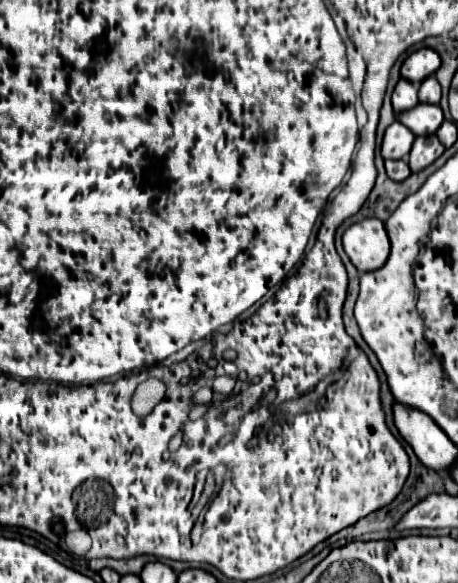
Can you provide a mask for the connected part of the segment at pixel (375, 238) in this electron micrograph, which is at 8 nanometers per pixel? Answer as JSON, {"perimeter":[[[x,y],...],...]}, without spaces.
{"perimeter":[[[366,218],[352,224],[344,232],[344,252],[360,274],[374,272],[386,264],[390,254],[390,240],[386,228],[376,218]]]}

